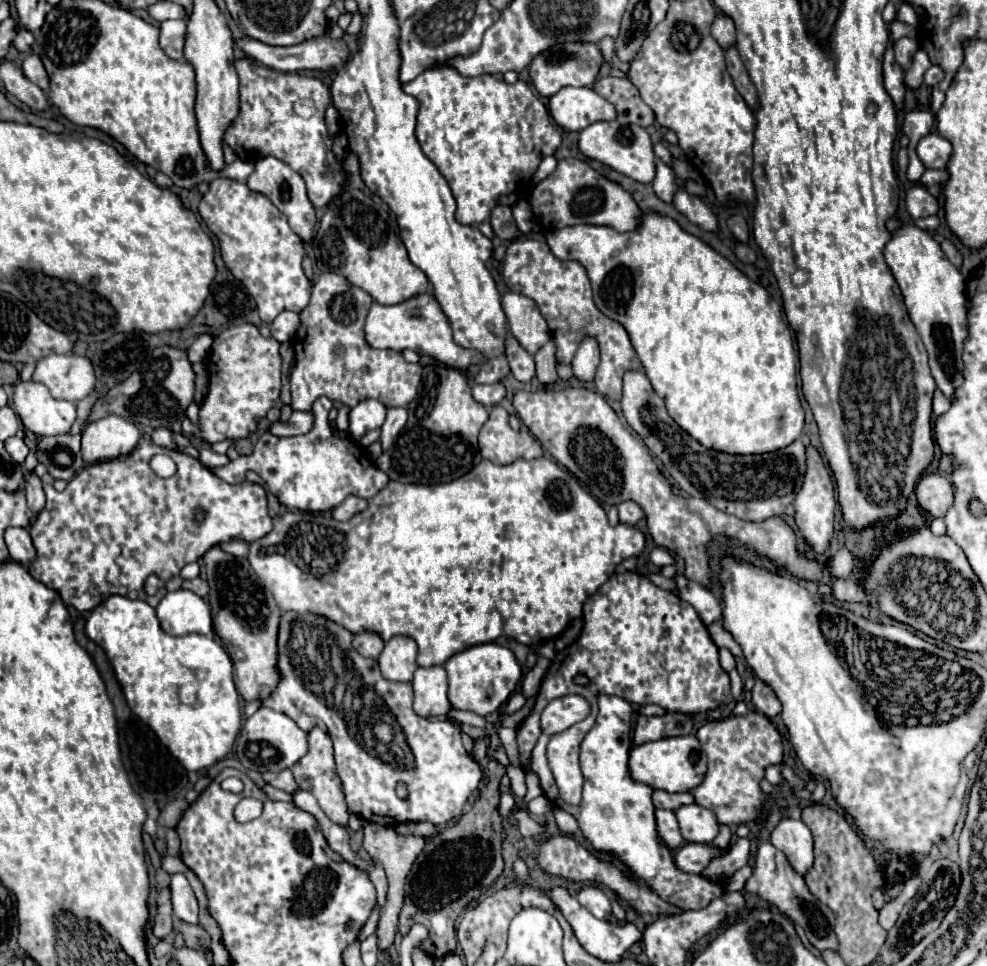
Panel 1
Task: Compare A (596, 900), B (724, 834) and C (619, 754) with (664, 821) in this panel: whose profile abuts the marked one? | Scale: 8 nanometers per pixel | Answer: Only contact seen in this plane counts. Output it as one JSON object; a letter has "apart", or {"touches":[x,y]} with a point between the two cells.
{"A":"apart","B":"apart","C":{"touches":[658,834]}}

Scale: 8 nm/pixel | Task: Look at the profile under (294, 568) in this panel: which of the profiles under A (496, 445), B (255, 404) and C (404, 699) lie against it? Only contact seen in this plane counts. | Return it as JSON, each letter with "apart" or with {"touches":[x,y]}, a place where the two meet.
{"A":{"touches":[513,461]},"B":"apart","C":{"touches":[332,621]}}

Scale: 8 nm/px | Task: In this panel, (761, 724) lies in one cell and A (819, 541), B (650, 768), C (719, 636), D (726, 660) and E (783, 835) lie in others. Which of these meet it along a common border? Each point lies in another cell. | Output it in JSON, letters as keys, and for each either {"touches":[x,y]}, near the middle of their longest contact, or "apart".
{"A":"apart","B":{"touches":[706,762]},"C":"apart","D":"apart","E":"apart"}

